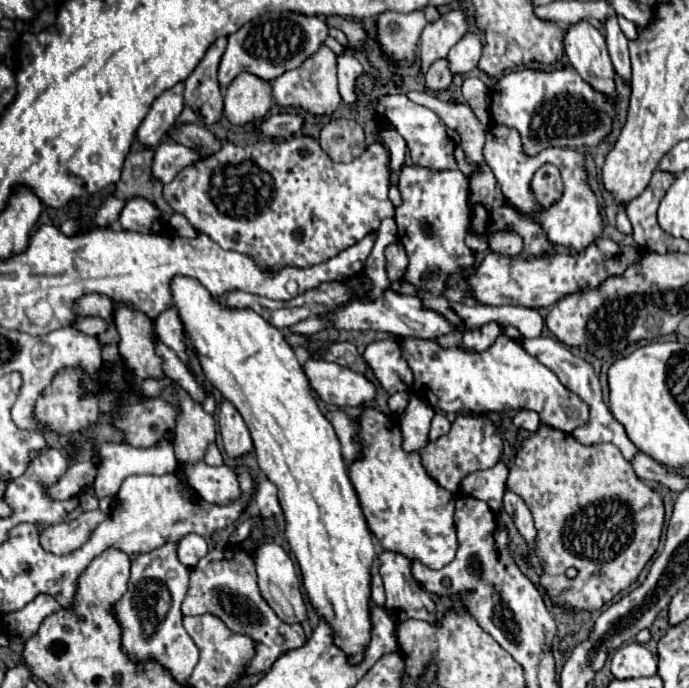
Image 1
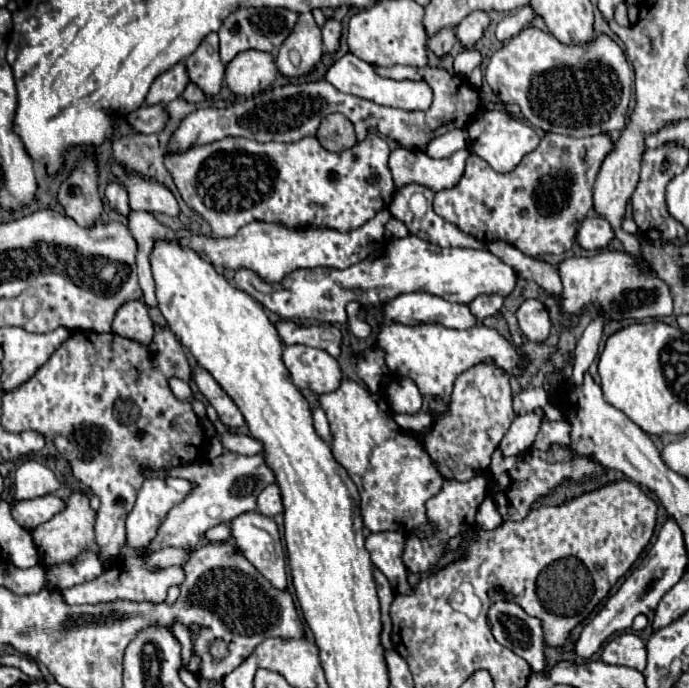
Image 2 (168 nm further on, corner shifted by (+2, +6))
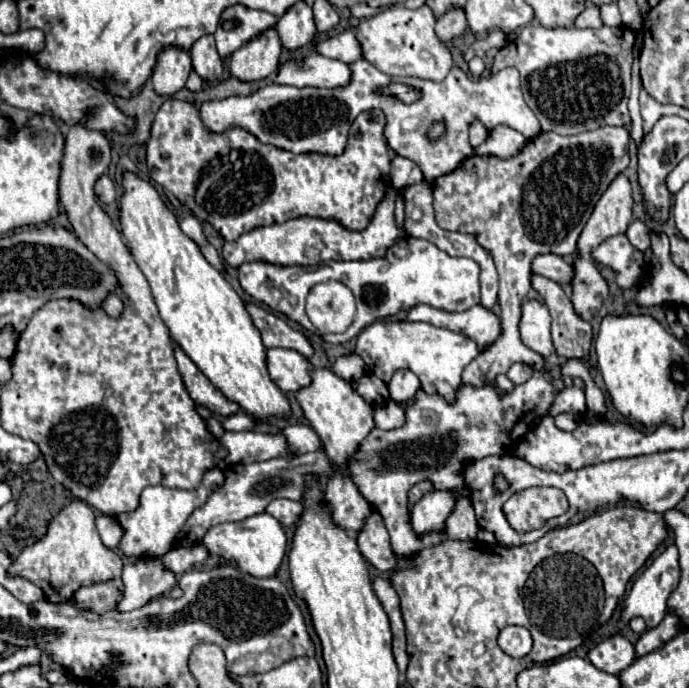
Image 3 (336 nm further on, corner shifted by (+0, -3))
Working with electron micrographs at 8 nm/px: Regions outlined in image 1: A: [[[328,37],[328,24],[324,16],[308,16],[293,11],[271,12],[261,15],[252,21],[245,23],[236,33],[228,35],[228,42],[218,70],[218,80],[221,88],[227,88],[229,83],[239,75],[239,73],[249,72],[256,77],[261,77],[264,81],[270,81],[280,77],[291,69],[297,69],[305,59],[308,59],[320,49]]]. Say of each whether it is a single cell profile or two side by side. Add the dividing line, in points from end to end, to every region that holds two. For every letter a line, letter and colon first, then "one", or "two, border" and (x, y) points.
A: one

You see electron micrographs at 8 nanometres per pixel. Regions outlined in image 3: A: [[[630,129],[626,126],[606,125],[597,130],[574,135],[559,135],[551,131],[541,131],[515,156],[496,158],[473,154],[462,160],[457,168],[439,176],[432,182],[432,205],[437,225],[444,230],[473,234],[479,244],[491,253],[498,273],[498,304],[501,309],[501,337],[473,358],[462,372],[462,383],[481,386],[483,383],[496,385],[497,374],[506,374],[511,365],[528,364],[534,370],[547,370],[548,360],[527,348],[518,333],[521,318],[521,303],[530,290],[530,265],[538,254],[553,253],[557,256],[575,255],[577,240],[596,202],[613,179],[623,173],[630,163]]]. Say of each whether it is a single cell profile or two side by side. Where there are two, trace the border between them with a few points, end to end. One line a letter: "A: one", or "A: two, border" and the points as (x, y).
A: one

